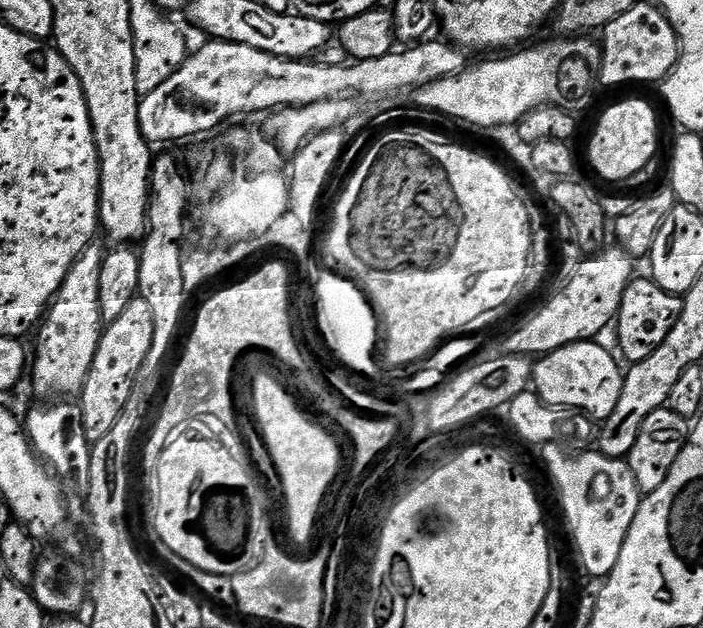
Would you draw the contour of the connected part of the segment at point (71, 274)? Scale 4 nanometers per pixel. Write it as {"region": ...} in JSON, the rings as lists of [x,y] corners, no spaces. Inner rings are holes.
{"region":[[[89,246],[83,254],[74,262],[74,266],[70,266],[70,270],[66,274],[66,278],[62,282],[62,286],[56,291],[56,295],[52,297],[51,304],[46,309],[46,315],[39,325],[36,336],[36,352],[34,348],[34,355],[30,360],[30,380],[32,376],[32,388],[38,395],[44,396],[40,398],[76,398],[79,397],[80,392],[84,389],[86,378],[90,374],[90,362],[94,362],[94,350],[98,350],[98,342],[100,341],[100,333],[102,331],[102,321],[100,319],[100,307],[98,306],[98,270],[104,261],[104,252],[101,249],[96,249],[96,246]]]}

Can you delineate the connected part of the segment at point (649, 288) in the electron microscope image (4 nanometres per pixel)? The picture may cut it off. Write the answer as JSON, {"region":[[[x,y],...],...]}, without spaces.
{"region":[[[651,278],[632,279],[626,286],[626,294],[622,294],[620,309],[614,321],[616,340],[620,343],[621,353],[619,352],[619,355],[625,361],[628,359],[629,365],[650,358],[650,354],[654,354],[654,350],[658,350],[658,346],[666,342],[670,330],[674,330],[674,322],[678,322],[683,305],[683,296],[675,296],[672,292],[662,290],[662,286],[658,286],[655,280]]]}

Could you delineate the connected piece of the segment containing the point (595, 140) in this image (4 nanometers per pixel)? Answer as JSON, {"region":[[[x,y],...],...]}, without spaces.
{"region":[[[620,100],[612,104],[600,116],[596,129],[592,132],[592,141],[588,144],[588,160],[592,168],[604,180],[627,182],[645,166],[653,163],[656,156],[656,143],[660,140],[660,128],[656,125],[656,112],[644,100]]]}

